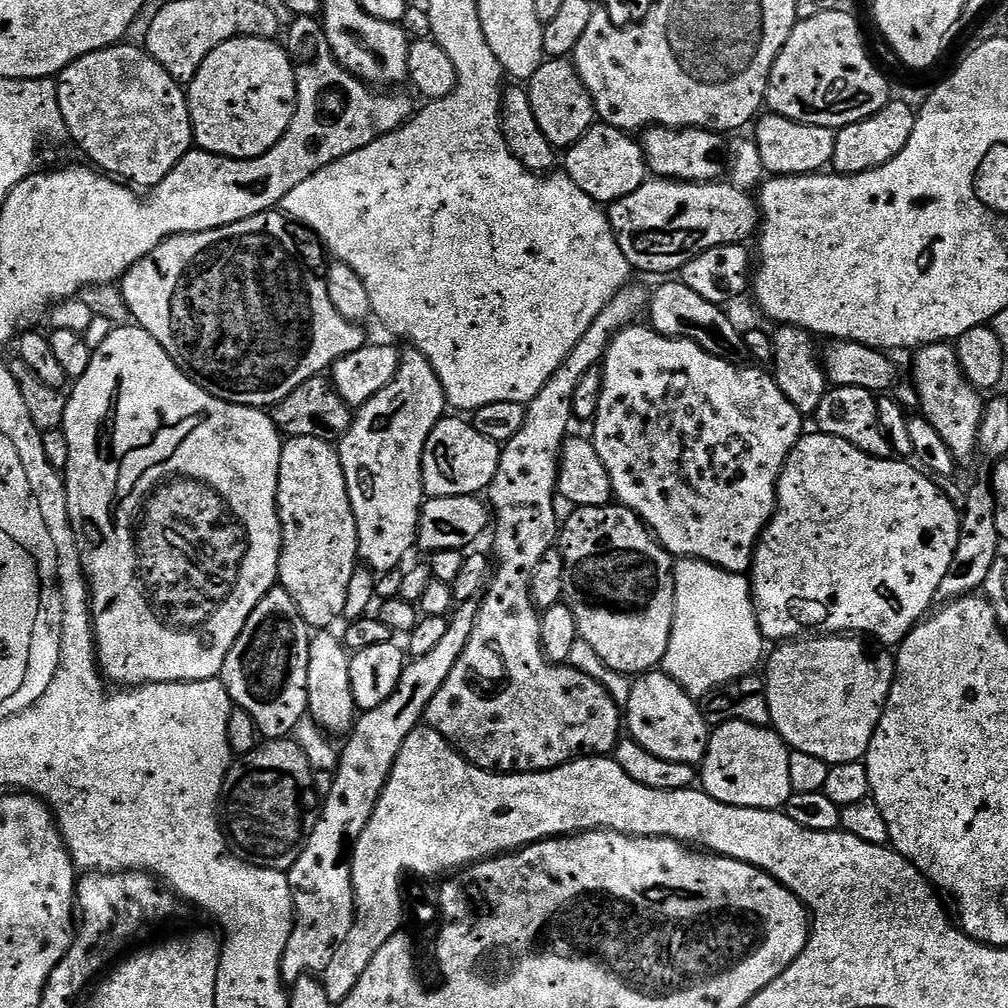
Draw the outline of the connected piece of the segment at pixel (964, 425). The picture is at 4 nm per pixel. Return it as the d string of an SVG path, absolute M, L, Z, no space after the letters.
M951 343L928 344L926 347L919 349L915 356L916 361L912 364L912 380L916 383L916 396L920 399L921 410L924 411L921 412L922 419L930 426L934 426L934 430L938 430L942 442L946 442L946 446L950 446L955 460L964 462L964 460L970 459L972 454L974 456L974 453L977 451L979 428L983 422L986 405L985 397L980 397L983 396L981 389L975 388L966 378L962 366L958 362L956 349Z

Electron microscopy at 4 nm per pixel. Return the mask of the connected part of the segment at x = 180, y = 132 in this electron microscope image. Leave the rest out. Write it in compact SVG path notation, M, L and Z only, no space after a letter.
M121 42L113 44L110 48L103 48L97 52L91 52L82 58L72 61L72 63L60 73L56 80L58 106L61 107L62 118L65 119L65 126L68 128L68 136L71 142L73 140L73 142L93 160L91 163L95 165L101 173L113 178L119 178L121 181L127 182L137 189L151 190L164 181L166 174L170 174L170 170L174 170L177 162L193 147L192 119L188 113L188 98L182 85L180 85L153 56L149 56L143 47L137 46L137 48L135 48L134 45L128 43L129 42Z

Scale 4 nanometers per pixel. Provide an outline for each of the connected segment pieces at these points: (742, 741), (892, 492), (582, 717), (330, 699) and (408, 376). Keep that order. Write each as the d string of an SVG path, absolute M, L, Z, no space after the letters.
M746 722L713 727L698 772L699 783L703 791L723 804L739 808L783 809L793 794L789 751L788 745L780 739L780 733L771 727L759 728Z
M819 430L813 433L813 436L801 435L800 441L794 446L794 450L784 463L784 469L776 487L776 512L772 515L772 520L764 533L760 535L760 542L752 553L750 585L752 605L756 608L760 633L768 642L772 640L787 642L803 637L813 630L819 630L824 634L863 634L865 637L873 636L874 639L881 640L884 643L881 645L884 646L899 645L900 641L929 615L933 607L931 604L934 604L936 600L938 586L942 586L942 578L946 578L946 570L950 570L950 562L954 562L961 513L948 496L941 492L935 479L927 471L917 467L915 463L903 464L902 461L896 460L900 458L868 456L842 438L827 436L825 432Z
M636 282L622 289L604 307L602 314L590 322L590 330L586 330L578 346L570 350L566 362L554 370L546 386L542 386L542 390L538 390L536 397L526 405L522 430L518 430L518 434L514 434L514 438L507 440L500 449L500 469L486 490L487 499L494 509L494 532L496 528L494 575L479 601L476 625L470 634L470 642L466 642L466 650L462 650L454 670L450 670L450 678L446 678L424 711L427 727L442 734L442 738L468 763L485 772L547 772L550 768L557 768L577 758L593 754L608 756L621 735L622 712L607 689L594 677L588 677L576 668L563 663L551 663L546 659L540 644L541 613L532 603L530 578L538 562L542 562L542 554L546 554L546 550L550 550L558 540L558 520L556 524L556 508L552 503L558 500L560 449L569 435L568 427L574 424L572 399L575 391L583 375L603 361L616 333L629 327L635 321L632 319L643 308L645 311L649 300L649 293L644 293Z
M320 630L311 637L310 662L308 663L308 716L329 734L351 733L358 709L350 690L350 652L339 635L331 636L328 630Z
M408 350L408 353L405 351L401 355L400 369L394 374L390 386L378 390L374 398L359 405L348 433L338 441L346 490L356 515L360 543L358 556L373 573L397 571L401 567L400 563L407 558L408 551L416 548L416 529L420 526L420 511L424 508L426 499L422 458L434 426L445 419L444 408L446 409L446 401L442 382L434 366L430 366L430 362L421 352Z

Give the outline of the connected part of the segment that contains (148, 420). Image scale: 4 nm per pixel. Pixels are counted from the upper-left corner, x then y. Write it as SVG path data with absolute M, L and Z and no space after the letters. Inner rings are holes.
M139 326L113 327L109 337L102 342L102 346L98 346L96 351L93 351L92 357L90 358L90 366L86 370L86 374L82 374L82 378L75 381L75 383L71 385L71 388L72 392L70 391L70 395L68 396L66 418L64 419L63 426L66 443L69 447L69 462L67 466L64 467L62 475L64 478L64 489L66 490L66 502L68 503L68 517L70 518L72 529L76 535L76 549L80 555L80 566L90 593L94 647L101 673L105 681L112 683L113 680L116 684L124 684L123 686L139 686L142 684L151 684L153 686L186 686L190 682L198 682L199 680L215 680L219 677L220 671L224 668L226 654L230 654L234 642L238 642L238 634L242 634L242 630L246 626L250 614L254 614L254 606L258 606L258 602L262 602L262 598L266 598L266 594L269 590L277 587L280 578L280 555L282 554L282 546L284 545L284 526L280 523L280 511L278 510L278 502L276 501L278 482L280 481L280 450L282 447L280 431L277 430L276 423L272 421L272 417L267 411L258 408L247 408L241 404L231 404L225 400L214 398L209 392L202 390L199 384L195 384L193 380L176 365L175 360L171 360L171 358L168 357L166 350L162 350L162 346L159 342L157 342L148 331ZM143 448L152 455L152 468L156 471L152 476L152 480L148 480L146 473L139 472L139 470L136 469L140 464L140 460L138 457L132 456L132 452L140 452Z

